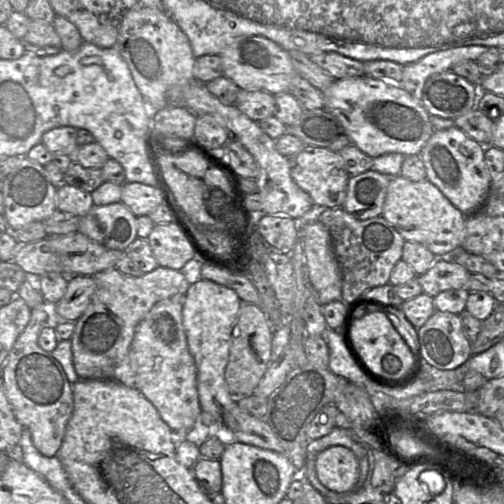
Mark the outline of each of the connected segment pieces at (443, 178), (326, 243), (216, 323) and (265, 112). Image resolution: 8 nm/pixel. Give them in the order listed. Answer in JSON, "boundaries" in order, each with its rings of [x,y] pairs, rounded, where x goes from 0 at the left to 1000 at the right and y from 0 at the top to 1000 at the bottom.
{"boundaries":[[[[899,250],[885,258],[861,258],[831,310],[843,335],[845,355],[923,429],[948,421],[964,403],[974,353],[960,315],[962,292]]],[[[633,438],[613,442],[597,460],[615,563],[637,605],[679,589],[679,542],[667,516],[651,452]]],[[[397,554],[377,563],[365,591],[361,641],[371,687],[391,730],[391,776],[399,813],[429,831],[429,847],[446,855],[462,873],[520,891],[562,899],[563,891],[524,831],[508,829],[472,806],[446,756],[446,732],[478,609],[472,583],[419,556]]],[[[476,177],[464,208],[478,224],[508,242],[546,224],[546,192],[528,181]]]]}

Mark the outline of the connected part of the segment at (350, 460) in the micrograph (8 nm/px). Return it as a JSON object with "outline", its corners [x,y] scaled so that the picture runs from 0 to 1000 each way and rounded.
{"outline":[[[659,883],[625,911],[627,942],[653,972],[698,972],[712,950],[712,919],[702,897],[679,883]]]}

